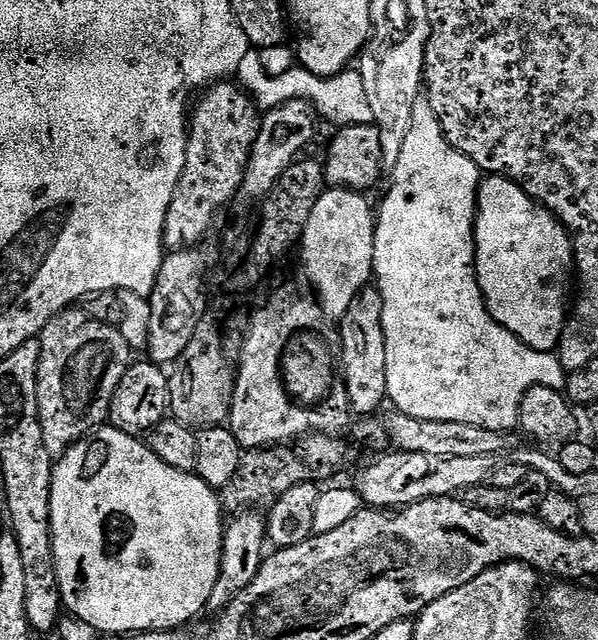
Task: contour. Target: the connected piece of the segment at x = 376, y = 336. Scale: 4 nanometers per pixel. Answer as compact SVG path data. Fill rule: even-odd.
M367 286L364 291L348 306L348 314L340 321L342 334L342 377L348 390L350 411L355 417L370 418L383 403L387 403L386 387L388 386L388 350L382 329L384 298L377 287Z

